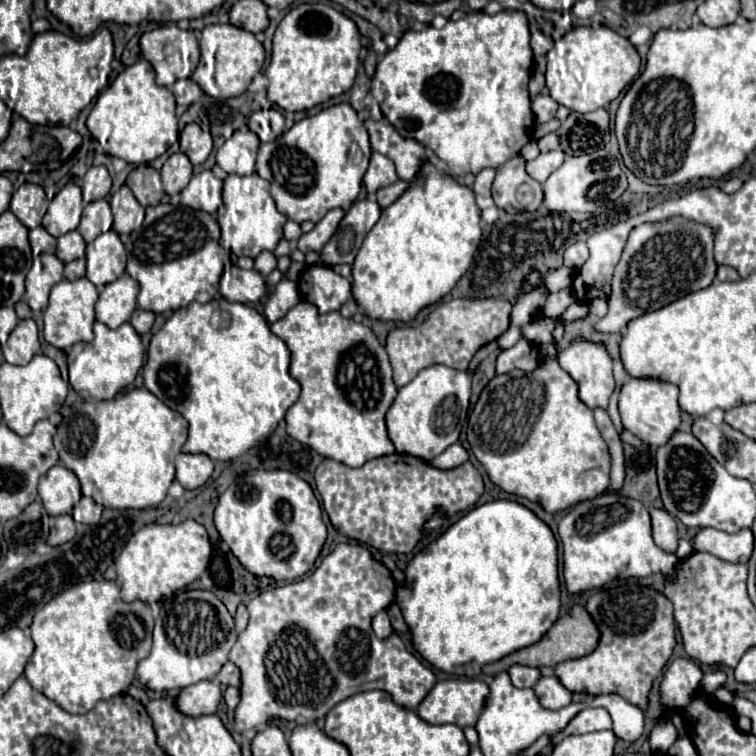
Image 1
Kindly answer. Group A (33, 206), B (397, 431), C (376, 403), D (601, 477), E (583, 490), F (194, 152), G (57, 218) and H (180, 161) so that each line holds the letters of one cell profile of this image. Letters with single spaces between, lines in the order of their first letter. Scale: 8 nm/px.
A
B
C
D E
F
G
H

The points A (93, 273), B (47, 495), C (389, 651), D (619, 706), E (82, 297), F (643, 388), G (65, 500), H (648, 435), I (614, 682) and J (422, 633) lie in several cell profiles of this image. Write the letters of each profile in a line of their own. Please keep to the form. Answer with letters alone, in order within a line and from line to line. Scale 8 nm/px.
A
B G
C
D
E
F H
I
J

